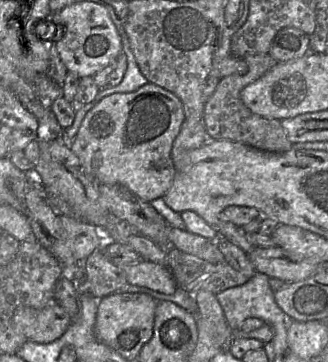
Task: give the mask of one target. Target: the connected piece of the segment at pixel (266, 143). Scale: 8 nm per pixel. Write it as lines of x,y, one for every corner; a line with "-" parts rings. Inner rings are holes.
269,53
247,55
243,59
248,65
248,71
245,74
231,74
221,78
214,93
205,102
203,120
209,140
231,140
267,152
286,152
293,147
293,143
286,136
281,120
254,114
240,98
241,91
262,77
276,61

